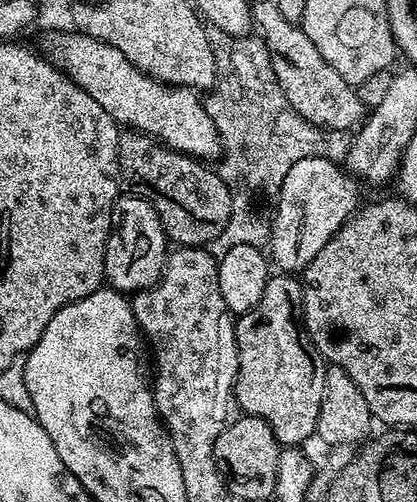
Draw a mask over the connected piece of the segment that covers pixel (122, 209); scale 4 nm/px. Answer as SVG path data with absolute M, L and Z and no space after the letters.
M130 194L120 195L115 202L115 209L111 211L111 233L107 239L105 250L105 262L103 263L103 274L106 283L114 288L116 292L134 294L152 288L163 277L163 270L169 255L169 241L163 233L163 221L155 213L155 208L140 196Z

